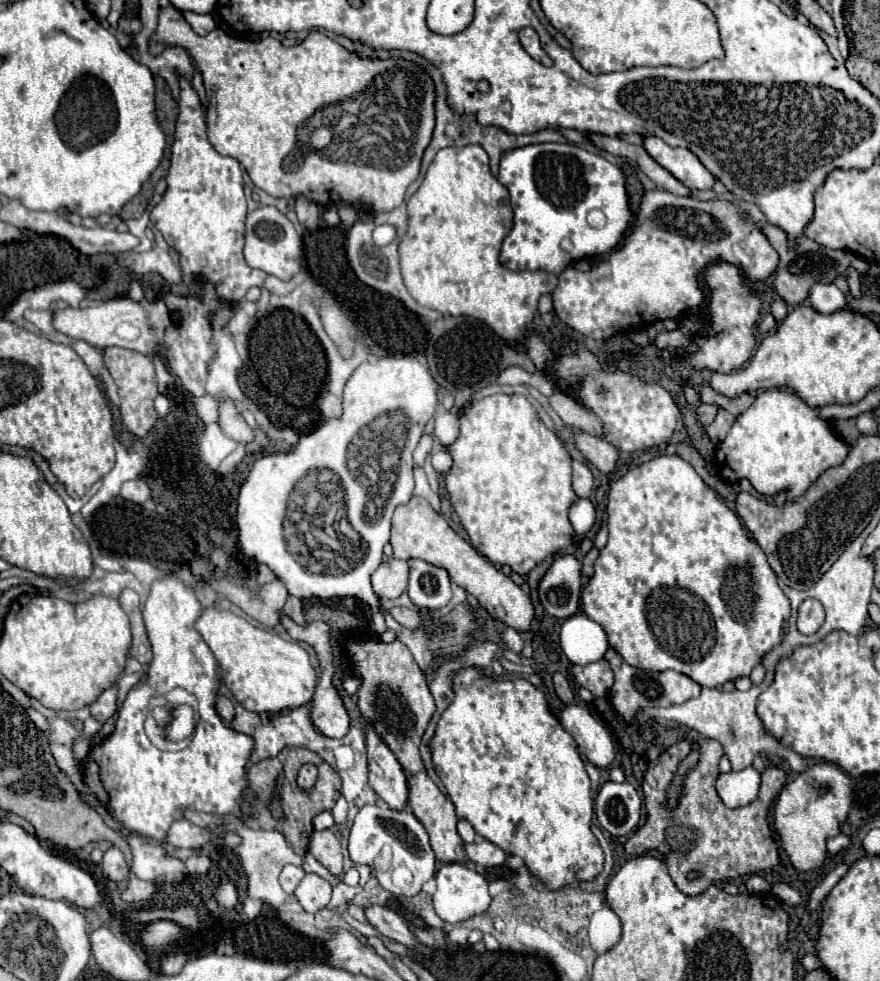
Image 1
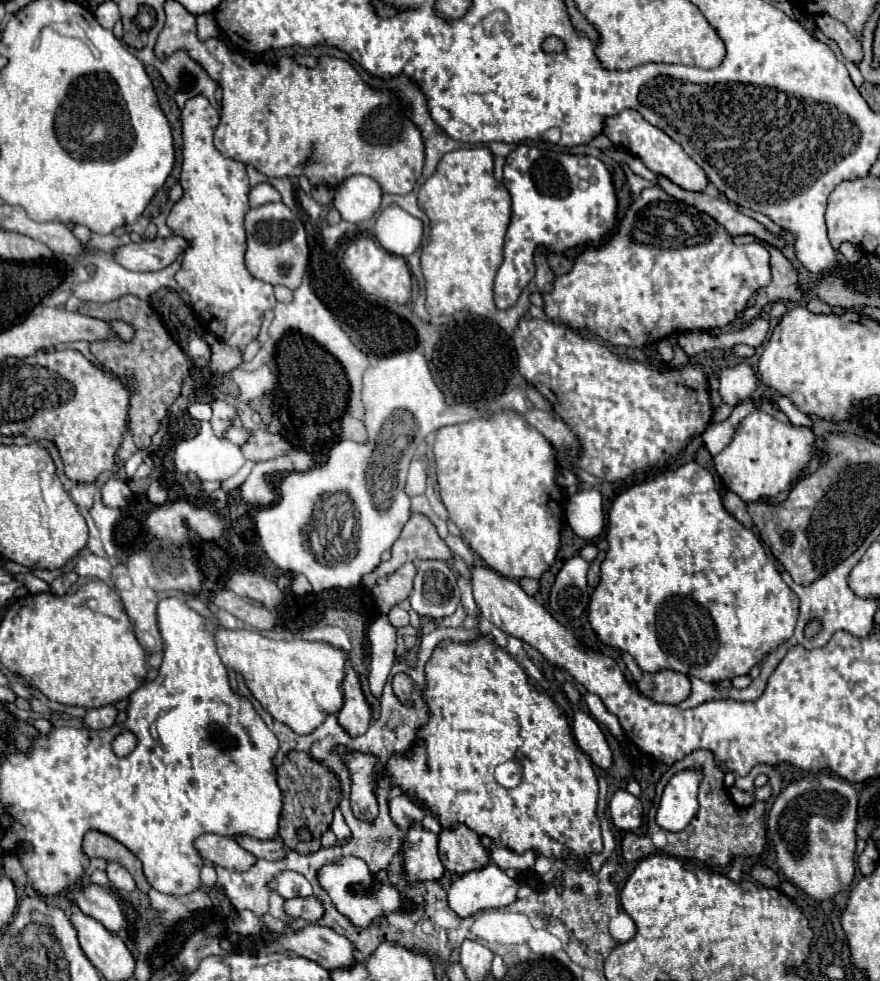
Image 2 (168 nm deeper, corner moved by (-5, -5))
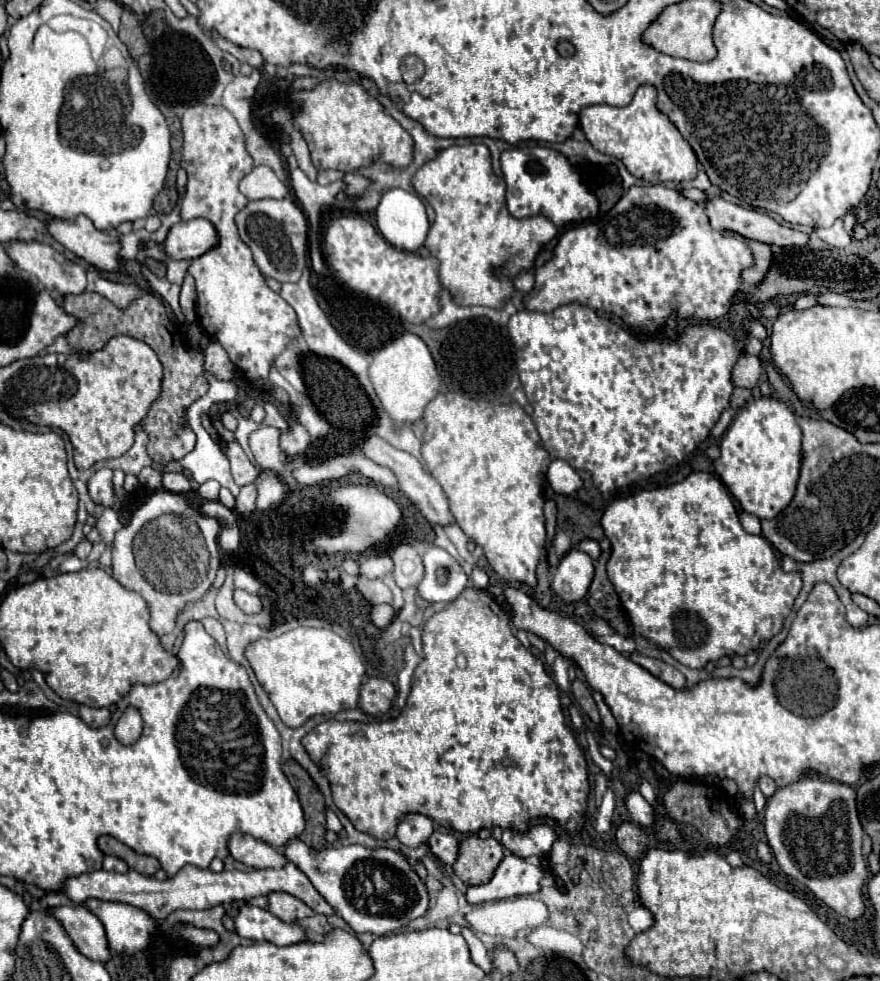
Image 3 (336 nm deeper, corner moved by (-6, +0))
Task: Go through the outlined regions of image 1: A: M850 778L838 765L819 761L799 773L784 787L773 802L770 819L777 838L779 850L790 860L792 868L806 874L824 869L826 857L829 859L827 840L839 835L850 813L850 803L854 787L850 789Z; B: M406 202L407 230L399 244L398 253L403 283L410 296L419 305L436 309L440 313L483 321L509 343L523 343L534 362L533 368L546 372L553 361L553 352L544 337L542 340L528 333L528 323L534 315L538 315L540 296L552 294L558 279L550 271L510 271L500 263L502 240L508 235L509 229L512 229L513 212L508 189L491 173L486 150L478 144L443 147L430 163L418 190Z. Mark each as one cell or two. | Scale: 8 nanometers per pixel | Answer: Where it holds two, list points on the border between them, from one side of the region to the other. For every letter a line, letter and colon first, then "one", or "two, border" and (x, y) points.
A: one
B: one

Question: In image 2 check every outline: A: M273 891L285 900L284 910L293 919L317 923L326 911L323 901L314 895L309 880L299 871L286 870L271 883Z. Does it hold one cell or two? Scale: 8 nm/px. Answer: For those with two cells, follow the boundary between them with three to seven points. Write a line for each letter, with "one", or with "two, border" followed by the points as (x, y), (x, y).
A: two, border (313, 895), (290, 897), (285, 900)

